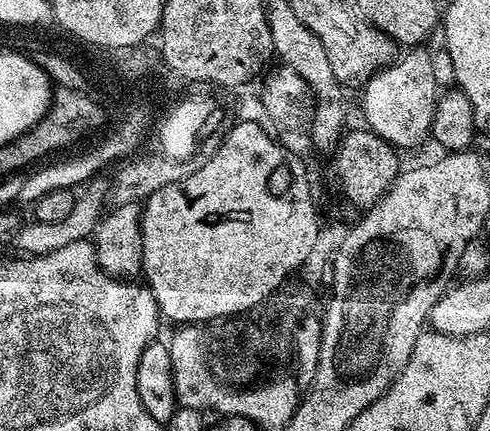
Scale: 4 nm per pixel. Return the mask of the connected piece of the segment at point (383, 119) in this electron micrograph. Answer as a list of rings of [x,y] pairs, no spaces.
[[[412,47],[408,53],[392,62],[382,75],[364,82],[364,121],[369,130],[375,132],[397,150],[412,149],[429,136],[438,100],[438,83],[434,79],[434,67],[430,67],[427,48]]]

